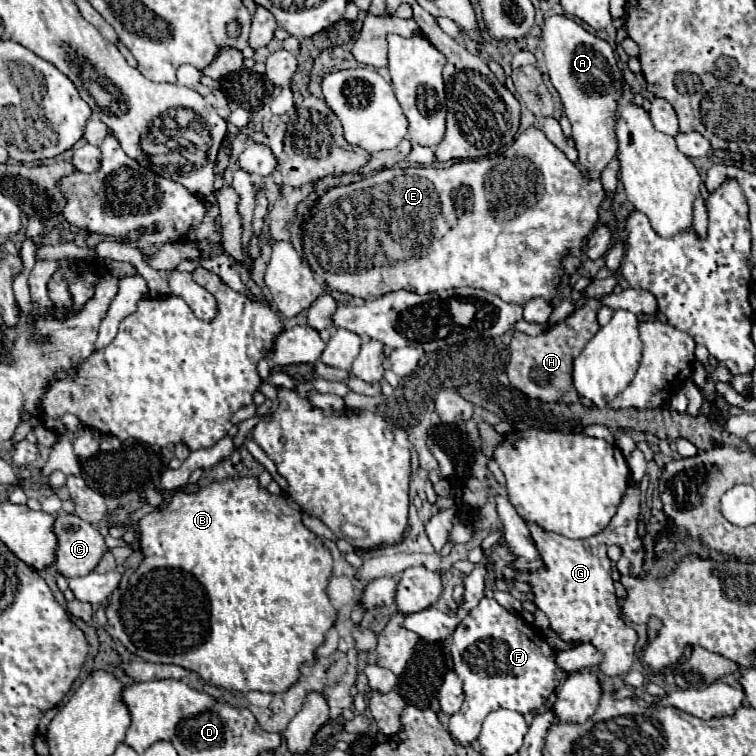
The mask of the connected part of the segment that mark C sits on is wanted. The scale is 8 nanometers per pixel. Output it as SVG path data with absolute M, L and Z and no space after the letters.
M61 514L55 522L59 548L57 562L51 566L65 578L89 574L107 552L103 534L73 514Z

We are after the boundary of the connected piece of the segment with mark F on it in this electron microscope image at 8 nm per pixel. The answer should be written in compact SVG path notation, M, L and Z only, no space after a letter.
M485 596L455 628L451 654L457 676L465 686L465 702L449 720L451 736L461 744L471 744L481 732L481 722L497 706L521 714L537 712L545 706L561 680L555 652L543 636L515 612L505 610L495 598Z

